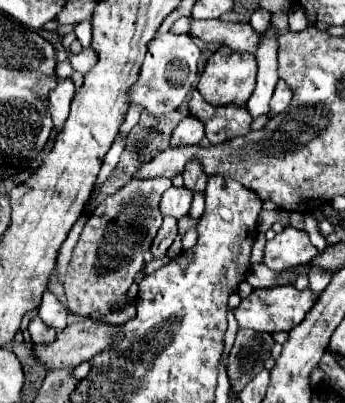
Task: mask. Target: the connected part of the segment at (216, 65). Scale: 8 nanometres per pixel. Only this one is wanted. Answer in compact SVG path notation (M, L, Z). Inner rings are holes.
M221 46L219 50L215 50L209 56L209 60L201 72L197 90L205 98L205 102L209 102L211 106L227 106L227 104L245 106L245 102L249 100L249 96L253 94L253 88L255 88L255 74L257 74L255 56L237 54L225 46Z

